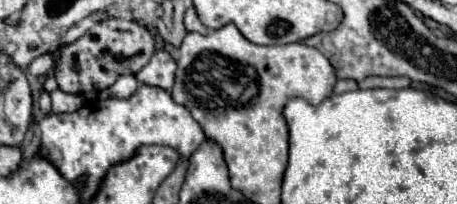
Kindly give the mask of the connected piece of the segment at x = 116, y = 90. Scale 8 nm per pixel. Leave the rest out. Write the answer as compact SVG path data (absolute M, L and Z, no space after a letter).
M133 75L129 77L119 77L109 89L105 89L101 95L103 97L119 97L119 99L127 99L135 93L137 89L137 79Z

